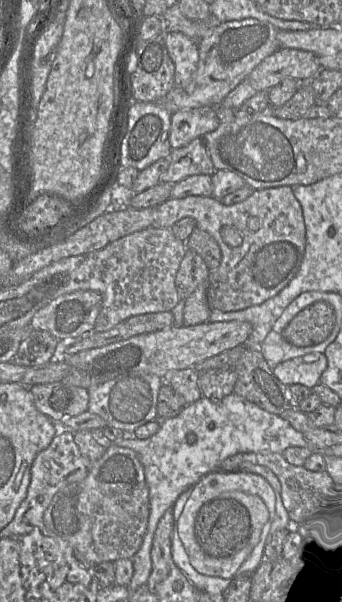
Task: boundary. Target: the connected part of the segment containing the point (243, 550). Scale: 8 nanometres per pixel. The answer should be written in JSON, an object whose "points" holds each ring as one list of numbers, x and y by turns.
{"points":[[213,471,203,476,193,486,178,520,178,534,193,567,206,576,229,580,251,574,242,572,242,567,265,524,274,519,276,498,267,480,255,473]]}

